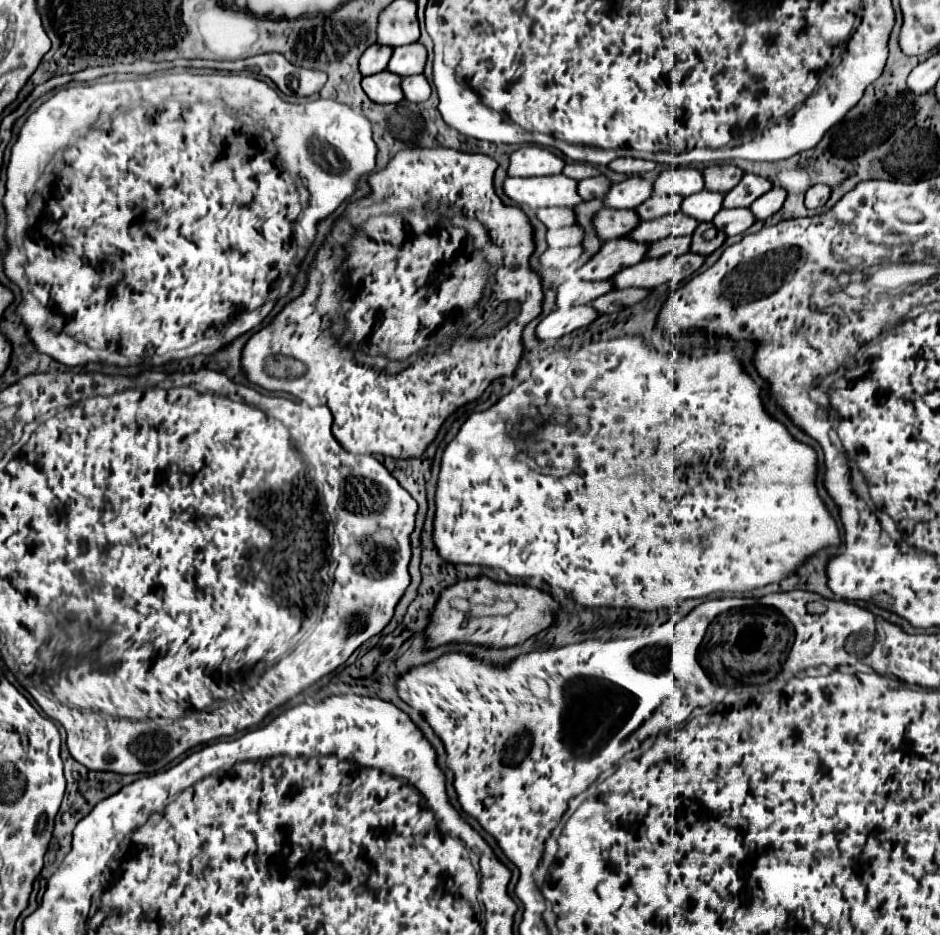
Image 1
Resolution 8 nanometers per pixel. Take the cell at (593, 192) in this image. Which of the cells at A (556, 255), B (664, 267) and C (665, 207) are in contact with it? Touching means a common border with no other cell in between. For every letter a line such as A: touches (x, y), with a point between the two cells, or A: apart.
A: apart
B: apart
C: apart

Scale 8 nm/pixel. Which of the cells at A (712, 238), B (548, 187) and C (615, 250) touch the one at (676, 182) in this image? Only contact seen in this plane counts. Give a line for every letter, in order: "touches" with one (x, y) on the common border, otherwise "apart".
A: apart
B: apart
C: apart

